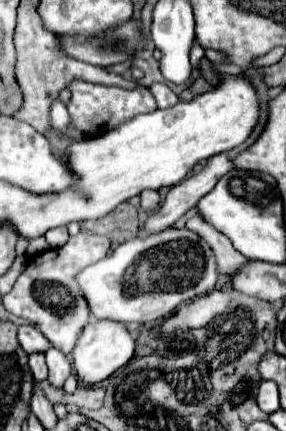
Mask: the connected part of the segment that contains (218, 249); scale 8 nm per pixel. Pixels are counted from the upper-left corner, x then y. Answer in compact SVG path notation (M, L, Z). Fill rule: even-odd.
M195 215L195 217L191 217L187 221L187 229L199 233L211 245L211 249L213 249L213 253L217 257L217 265L219 265L221 279L233 277L249 261L239 251L233 249L231 241L223 233L215 231L215 227L211 227L209 223L205 223L199 215Z

